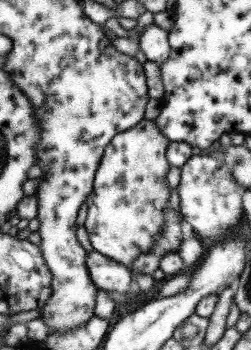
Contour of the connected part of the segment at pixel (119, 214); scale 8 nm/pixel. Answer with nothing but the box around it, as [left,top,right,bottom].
[85,119,171,265]

